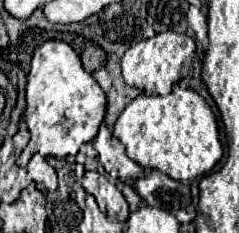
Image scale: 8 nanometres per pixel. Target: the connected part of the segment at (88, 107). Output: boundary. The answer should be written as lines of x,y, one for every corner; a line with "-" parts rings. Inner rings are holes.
49,40
41,48
37,48
33,54
31,72
27,74
25,122
31,132
29,150
41,156
75,156
81,144
91,142
97,136
103,116
105,116
105,94
101,86
93,80
93,76
83,70
79,54
67,42
61,40

